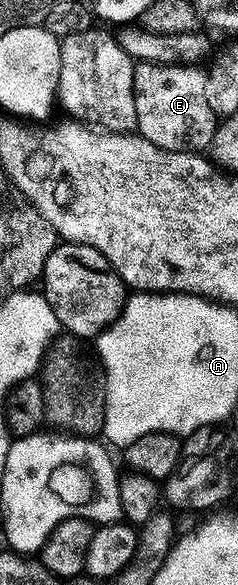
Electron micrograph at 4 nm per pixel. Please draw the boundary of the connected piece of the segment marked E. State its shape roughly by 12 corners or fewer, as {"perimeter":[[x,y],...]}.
{"perimeter":[[135,64],[138,135],[166,152],[210,149],[207,77]]}

